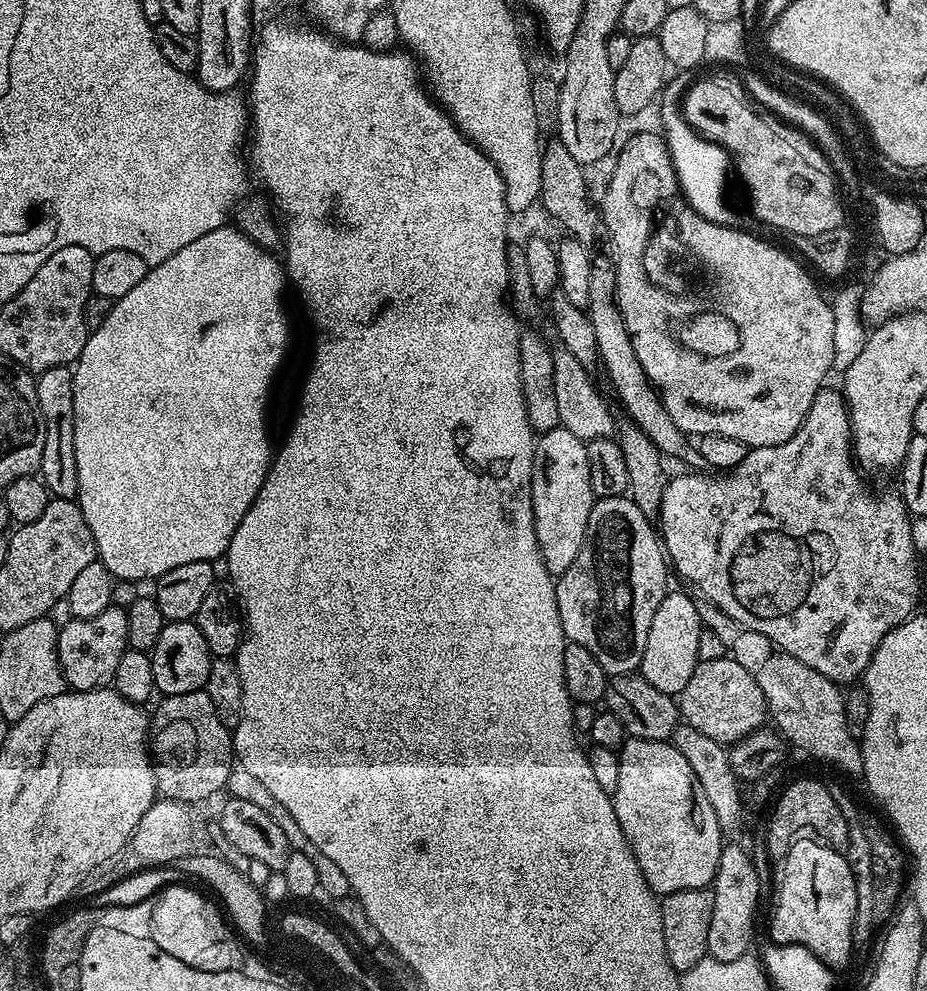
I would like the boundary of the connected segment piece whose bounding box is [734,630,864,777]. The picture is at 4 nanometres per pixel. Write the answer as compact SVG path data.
M745 630L736 640L736 653L734 658L738 666L742 666L755 676L758 686L764 695L764 706L770 720L773 720L775 731L789 745L801 748L808 756L821 760L824 764L833 764L840 772L849 772L850 775L859 777L864 770L864 759L860 753L857 737L850 734L846 726L846 710L844 709L844 692L841 685L836 684L826 674L818 674L818 670L810 670L806 662L798 662L790 654L780 651L766 634L758 634Z

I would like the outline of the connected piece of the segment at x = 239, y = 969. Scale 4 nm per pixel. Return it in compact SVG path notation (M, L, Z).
M180 884L153 891L151 895L156 900L154 916L148 914L150 942L154 942L158 950L166 950L170 958L175 958L194 970L210 974L245 974L251 969L250 960L240 949L241 941L237 933L230 927L221 909L211 899L208 901L203 896L203 891L200 892L183 888Z

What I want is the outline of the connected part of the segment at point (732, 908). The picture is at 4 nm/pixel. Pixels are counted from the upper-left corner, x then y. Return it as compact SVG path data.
M725 843L720 849L718 870L711 885L714 894L714 914L710 914L708 955L722 962L749 955L752 935L756 932L756 907L760 904L762 889L749 849L740 844Z

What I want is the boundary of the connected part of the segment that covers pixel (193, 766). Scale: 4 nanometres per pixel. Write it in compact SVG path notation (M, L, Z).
M207 691L165 696L159 702L156 713L153 711L150 716L150 755L156 769L157 793L166 800L194 805L210 799L215 792L223 793L234 767L233 733L218 718L218 710L214 710Z

